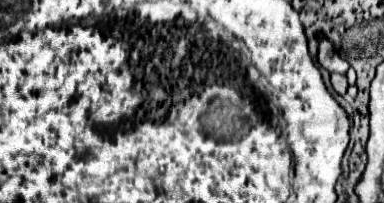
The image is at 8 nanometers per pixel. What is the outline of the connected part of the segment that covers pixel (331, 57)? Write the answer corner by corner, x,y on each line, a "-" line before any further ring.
322,40
318,46
318,64
322,68
326,68
328,72
340,72
346,74
346,70
350,68
350,64
338,54
336,46
330,40

